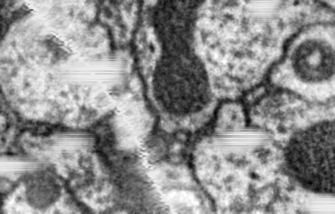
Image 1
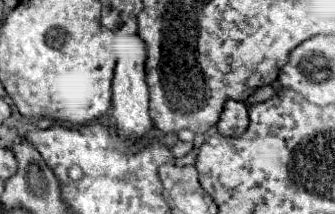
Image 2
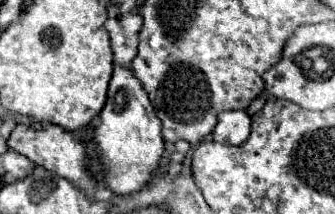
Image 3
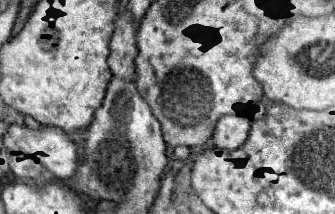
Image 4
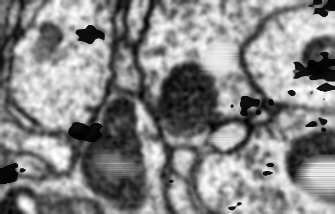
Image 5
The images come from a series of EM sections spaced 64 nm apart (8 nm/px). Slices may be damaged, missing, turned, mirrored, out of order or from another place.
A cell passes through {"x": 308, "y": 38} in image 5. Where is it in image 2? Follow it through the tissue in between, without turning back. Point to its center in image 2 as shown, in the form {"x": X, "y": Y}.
{"x": 320, "y": 68}

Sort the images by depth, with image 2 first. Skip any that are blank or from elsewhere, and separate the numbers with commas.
2, 1, 3, 4, 5

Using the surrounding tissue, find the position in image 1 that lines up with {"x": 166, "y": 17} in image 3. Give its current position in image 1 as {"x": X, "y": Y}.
{"x": 163, "y": 13}

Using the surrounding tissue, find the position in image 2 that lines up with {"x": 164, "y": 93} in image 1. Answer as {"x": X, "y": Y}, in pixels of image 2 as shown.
{"x": 167, "y": 97}

